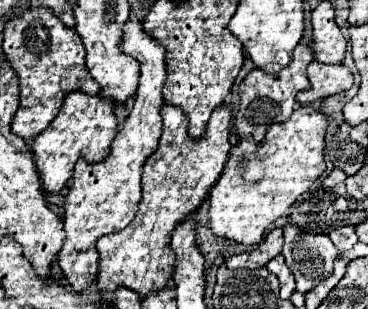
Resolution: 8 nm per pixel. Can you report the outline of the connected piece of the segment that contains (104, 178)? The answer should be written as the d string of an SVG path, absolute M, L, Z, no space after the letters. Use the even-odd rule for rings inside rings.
M131 18L129 24L125 26L121 48L125 54L137 58L137 62L141 64L141 78L135 94L135 104L123 128L117 132L113 140L109 158L97 164L89 164L85 158L81 158L75 164L73 184L63 204L65 242L57 254L57 262L75 292L83 292L97 278L99 252L95 248L95 242L105 234L125 228L135 218L137 206L141 202L141 168L145 158L149 158L157 150L161 136L161 106L163 106L161 90L167 78L165 50L161 48L161 44L157 44L151 36L147 36L141 30L141 22L137 18Z

